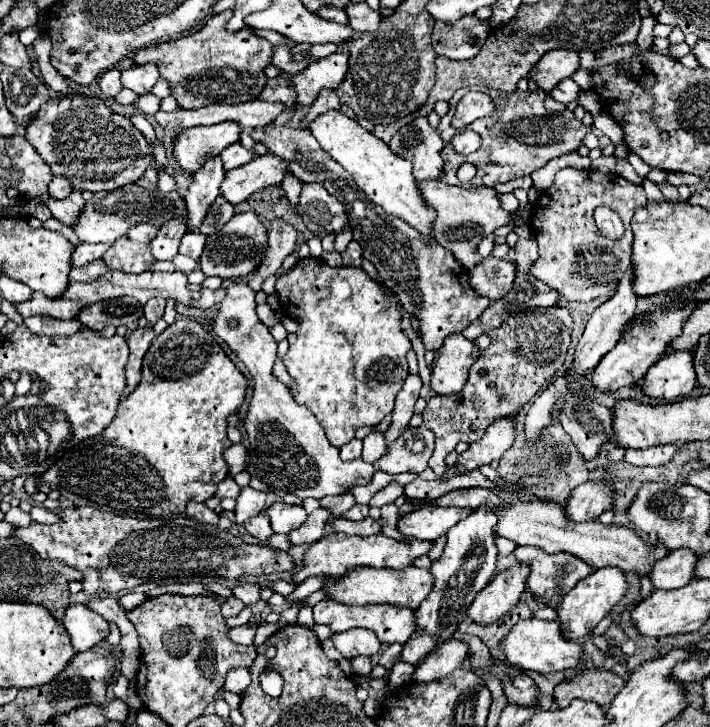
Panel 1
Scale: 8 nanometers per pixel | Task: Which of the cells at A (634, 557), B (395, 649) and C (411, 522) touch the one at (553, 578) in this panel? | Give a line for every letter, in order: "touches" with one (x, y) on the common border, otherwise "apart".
A: touches (559, 552)
B: apart
C: apart

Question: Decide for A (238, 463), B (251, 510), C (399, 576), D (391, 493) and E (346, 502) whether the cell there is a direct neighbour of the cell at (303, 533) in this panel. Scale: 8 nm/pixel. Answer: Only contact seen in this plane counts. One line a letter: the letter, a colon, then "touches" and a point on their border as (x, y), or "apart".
A: apart
B: apart
C: apart
D: apart
E: touches (328, 510)

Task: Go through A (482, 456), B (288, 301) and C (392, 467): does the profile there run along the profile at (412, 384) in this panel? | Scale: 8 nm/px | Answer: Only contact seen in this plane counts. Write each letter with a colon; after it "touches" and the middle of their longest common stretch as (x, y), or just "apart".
A: apart
B: touches (399, 391)
C: touches (398, 437)

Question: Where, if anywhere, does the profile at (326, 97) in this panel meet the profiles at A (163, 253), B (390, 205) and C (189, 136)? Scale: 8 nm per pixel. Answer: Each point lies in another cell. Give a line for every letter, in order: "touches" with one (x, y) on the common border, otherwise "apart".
A: apart
B: touches (319, 114)
C: apart

